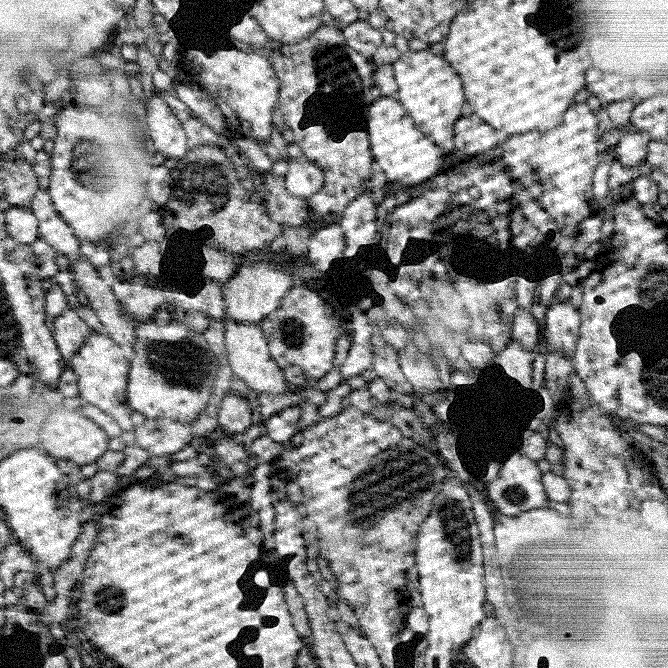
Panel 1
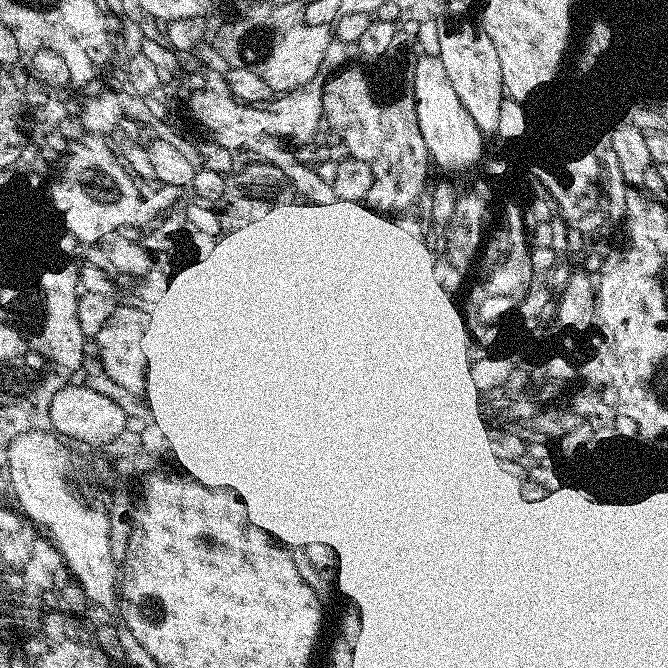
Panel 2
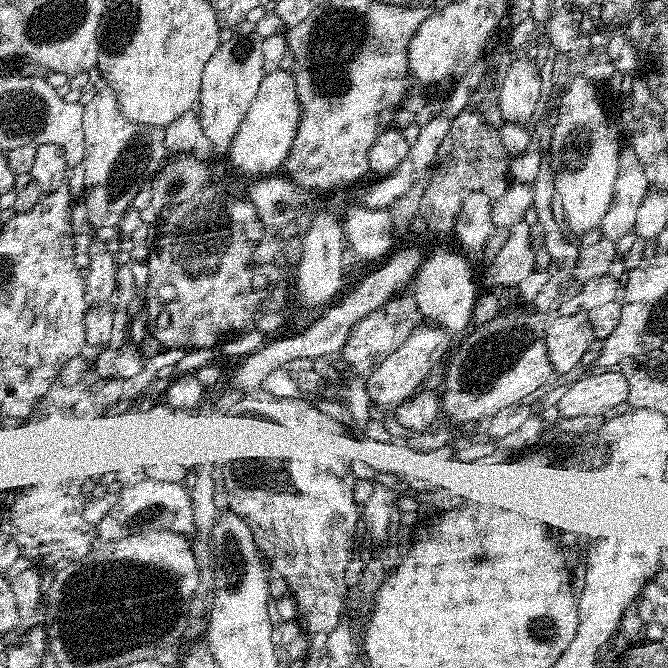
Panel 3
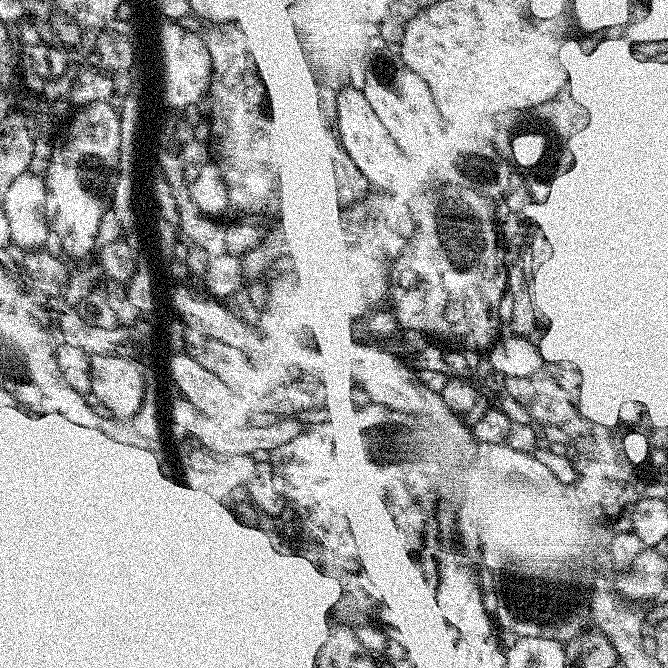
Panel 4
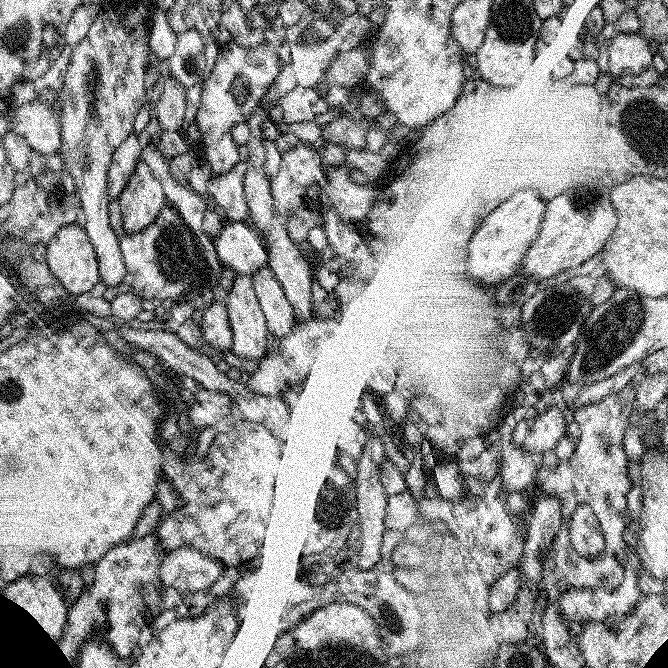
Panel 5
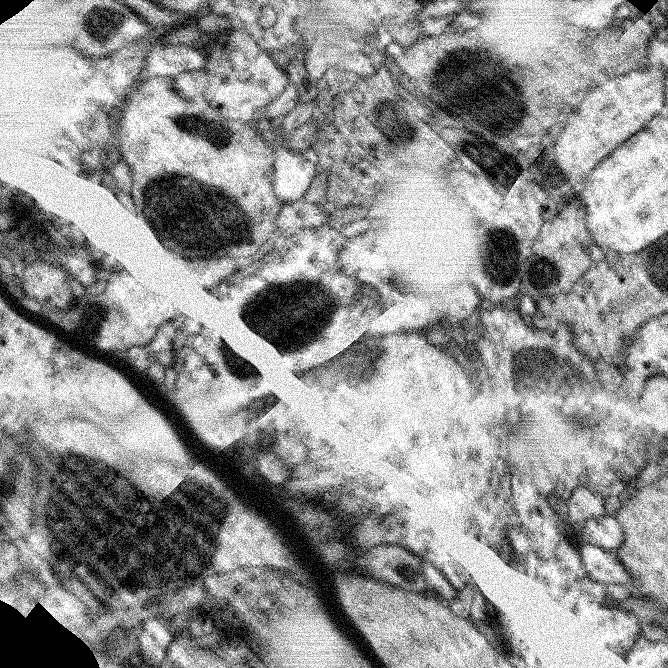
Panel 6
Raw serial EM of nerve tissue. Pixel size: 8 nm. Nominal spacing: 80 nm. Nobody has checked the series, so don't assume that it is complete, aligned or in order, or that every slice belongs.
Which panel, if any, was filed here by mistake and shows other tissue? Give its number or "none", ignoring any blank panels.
6

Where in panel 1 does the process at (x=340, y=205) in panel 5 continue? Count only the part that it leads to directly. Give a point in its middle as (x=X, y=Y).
(x=304, y=179)

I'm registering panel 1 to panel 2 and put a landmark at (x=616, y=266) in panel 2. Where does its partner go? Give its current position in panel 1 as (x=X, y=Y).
(x=600, y=279)

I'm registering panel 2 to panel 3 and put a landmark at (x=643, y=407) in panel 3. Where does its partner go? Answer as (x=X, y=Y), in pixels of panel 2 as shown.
(x=35, y=437)

